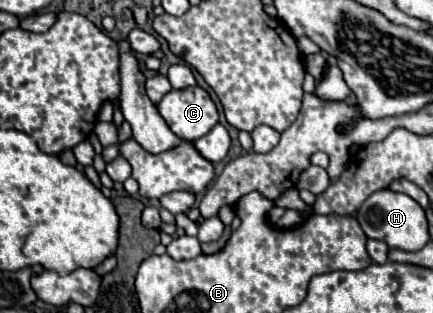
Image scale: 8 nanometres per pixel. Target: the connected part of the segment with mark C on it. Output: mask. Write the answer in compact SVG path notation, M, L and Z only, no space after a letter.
M198 85L180 91L172 89L158 103L158 111L166 119L172 133L184 141L204 137L220 119L208 91Z

